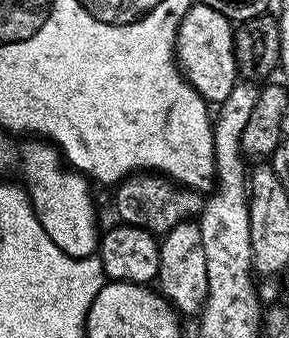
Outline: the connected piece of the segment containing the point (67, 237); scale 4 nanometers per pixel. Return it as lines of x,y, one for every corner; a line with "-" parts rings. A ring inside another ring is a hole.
34,141
26,147
26,180
24,186
29,194
30,202
34,205
34,212
38,214
38,220
44,225
44,229
68,253
73,259
91,258
100,247
100,230
98,231
98,215
94,212
94,199
90,196
91,180
87,179
81,171
71,169
64,162
59,148
50,141

